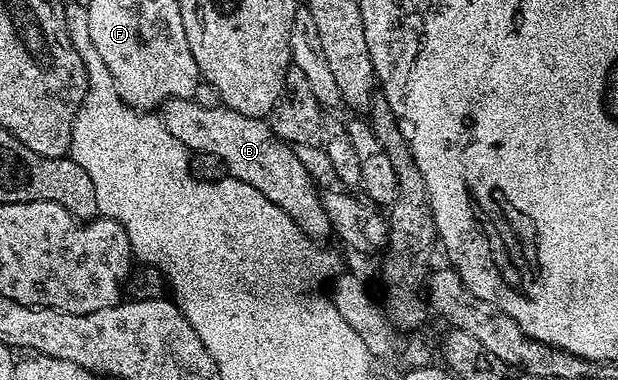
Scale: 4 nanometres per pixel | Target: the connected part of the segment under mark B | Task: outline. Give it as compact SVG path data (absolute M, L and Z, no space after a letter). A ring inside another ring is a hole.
M192 98L164 101L162 119L166 130L170 130L189 153L215 154L222 158L231 179L246 182L246 186L254 186L254 190L266 194L274 206L290 214L305 234L313 238L333 235L330 218L323 209L321 193L316 190L312 176L306 166L302 166L295 147L278 137L267 119L250 118L223 106L206 109Z

